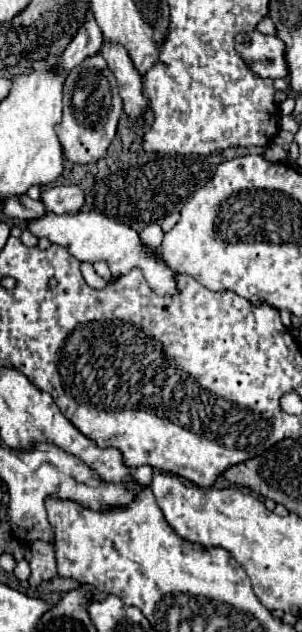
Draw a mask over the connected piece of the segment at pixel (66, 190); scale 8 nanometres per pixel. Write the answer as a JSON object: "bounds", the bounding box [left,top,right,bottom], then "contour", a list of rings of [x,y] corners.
{"bounds":[42,185,84,213],"contour":[[[58,185],[42,191],[42,201],[54,213],[74,213],[84,207],[84,193],[76,185]]]}

